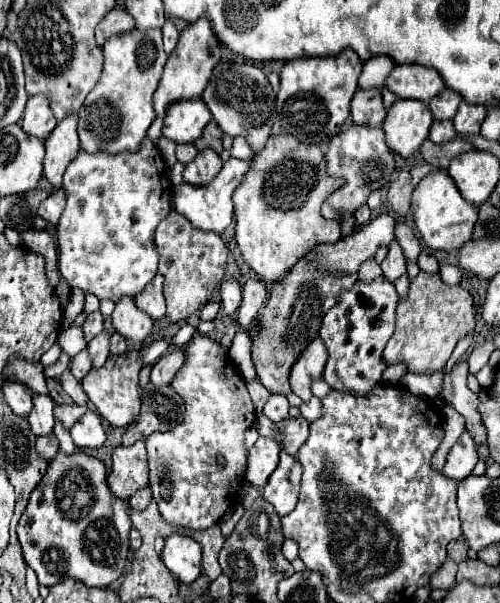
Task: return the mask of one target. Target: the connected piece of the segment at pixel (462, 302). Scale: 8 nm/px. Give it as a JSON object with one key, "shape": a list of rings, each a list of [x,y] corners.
{"shape":[[[418,272],[416,278],[410,280],[410,288],[408,288],[408,296],[400,298],[398,306],[396,306],[396,328],[394,334],[390,336],[384,352],[382,352],[382,360],[392,366],[392,364],[406,364],[408,372],[414,374],[434,374],[438,370],[444,370],[454,346],[458,344],[458,340],[474,330],[474,302],[472,302],[472,294],[462,288],[460,284],[456,286],[448,286],[442,282],[440,274],[428,274],[428,272]]]}

